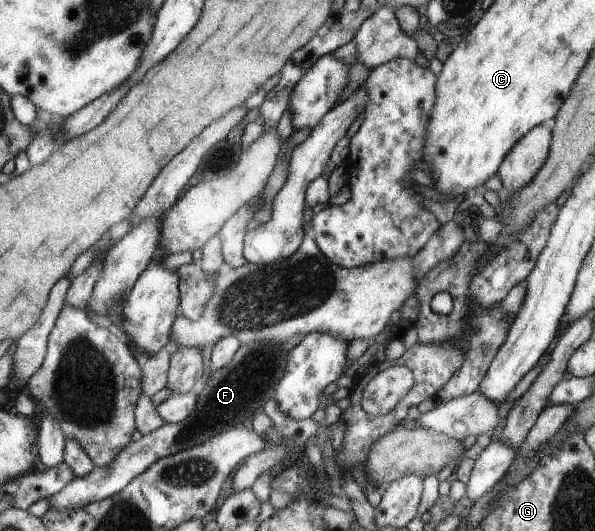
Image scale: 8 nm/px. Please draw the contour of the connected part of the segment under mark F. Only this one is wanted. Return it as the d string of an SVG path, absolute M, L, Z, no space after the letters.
M278 341L239 343L233 357L217 371L210 373L188 417L177 423L164 423L134 442L129 442L108 465L93 466L88 474L76 477L66 488L51 496L49 509L74 510L112 496L159 458L201 445L236 425L250 428L254 412L273 398L279 379L285 376L288 354L288 351L280 349Z

